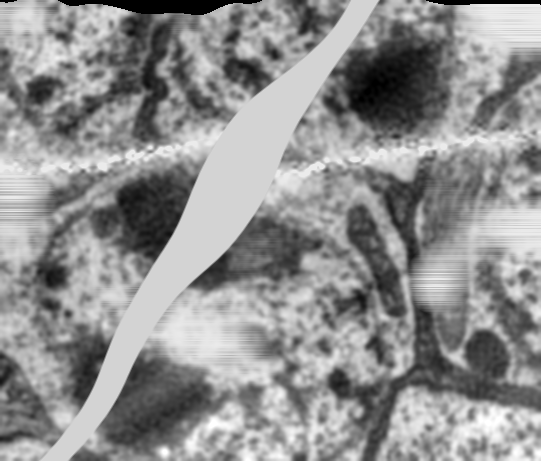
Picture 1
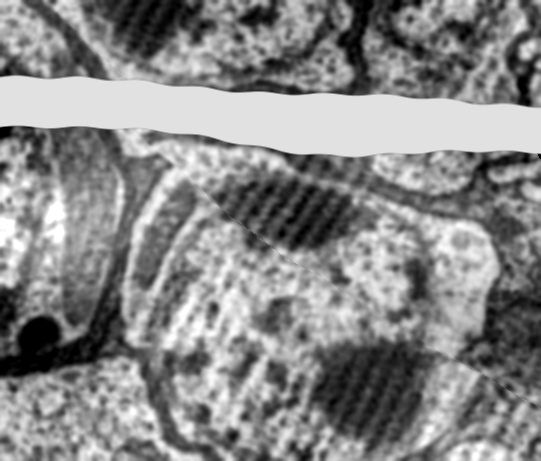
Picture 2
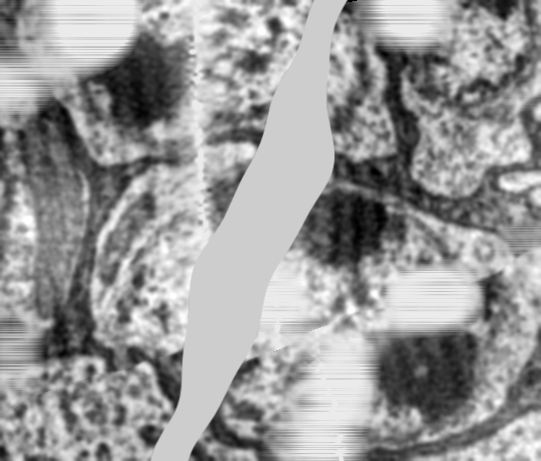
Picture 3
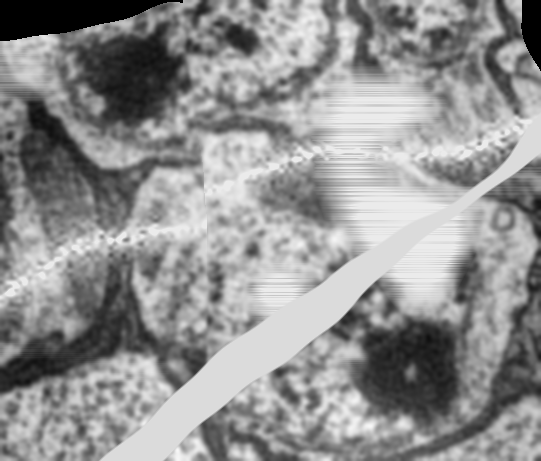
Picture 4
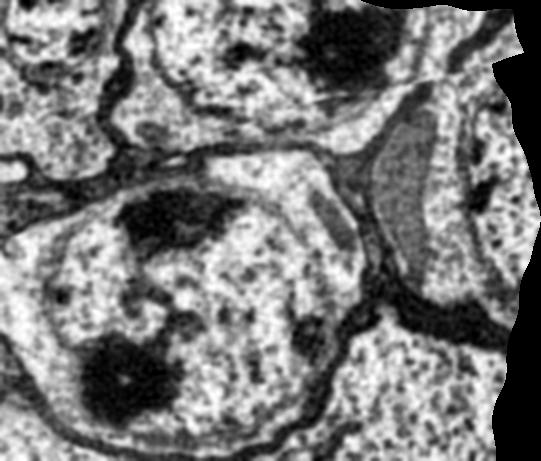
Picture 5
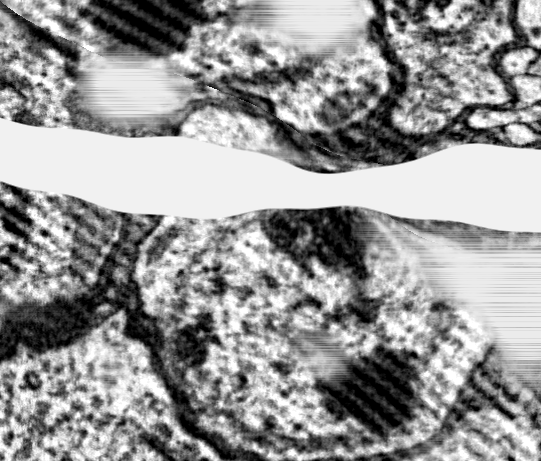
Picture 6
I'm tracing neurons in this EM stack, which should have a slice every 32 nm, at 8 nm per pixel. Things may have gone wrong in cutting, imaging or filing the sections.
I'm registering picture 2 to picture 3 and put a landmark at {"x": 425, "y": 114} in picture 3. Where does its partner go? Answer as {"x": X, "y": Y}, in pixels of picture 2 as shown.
{"x": 395, "y": 57}

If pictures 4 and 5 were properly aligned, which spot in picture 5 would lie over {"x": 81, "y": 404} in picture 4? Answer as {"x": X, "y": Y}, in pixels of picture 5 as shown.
{"x": 432, "y": 379}

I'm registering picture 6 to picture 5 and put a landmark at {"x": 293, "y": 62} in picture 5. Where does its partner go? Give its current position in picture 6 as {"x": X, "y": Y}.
{"x": 204, "y": 17}

